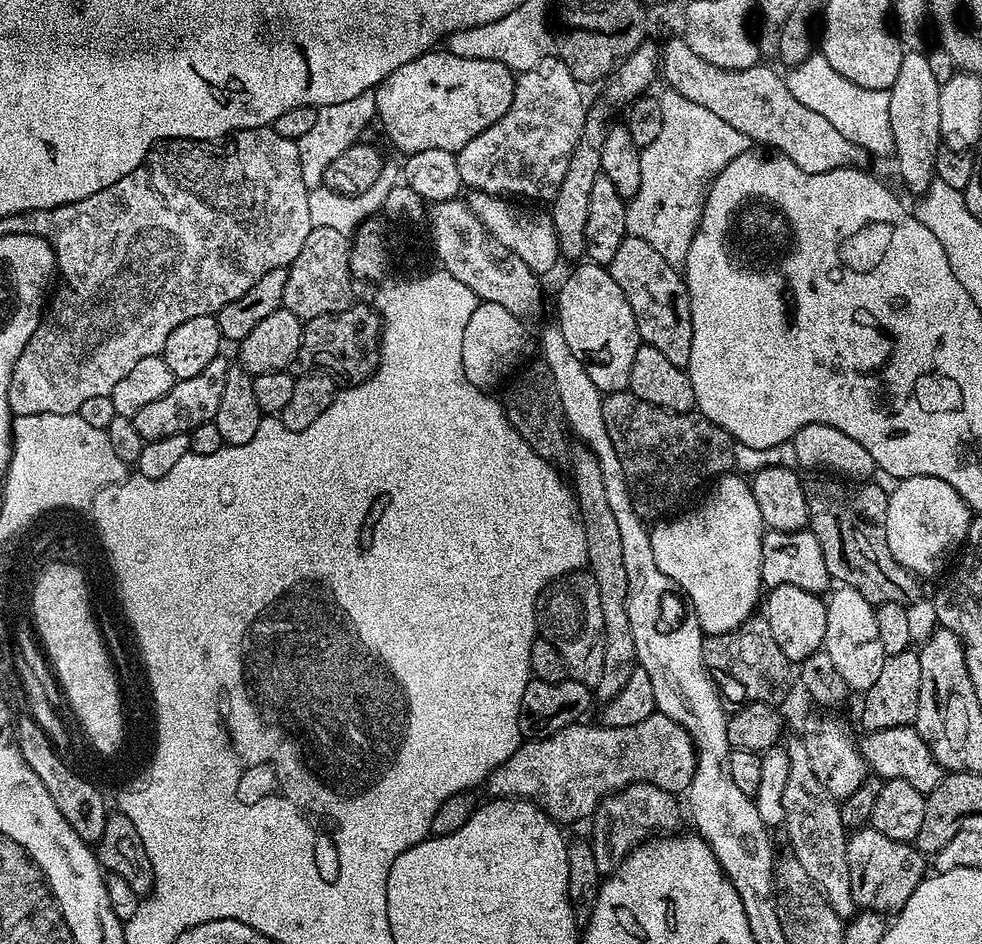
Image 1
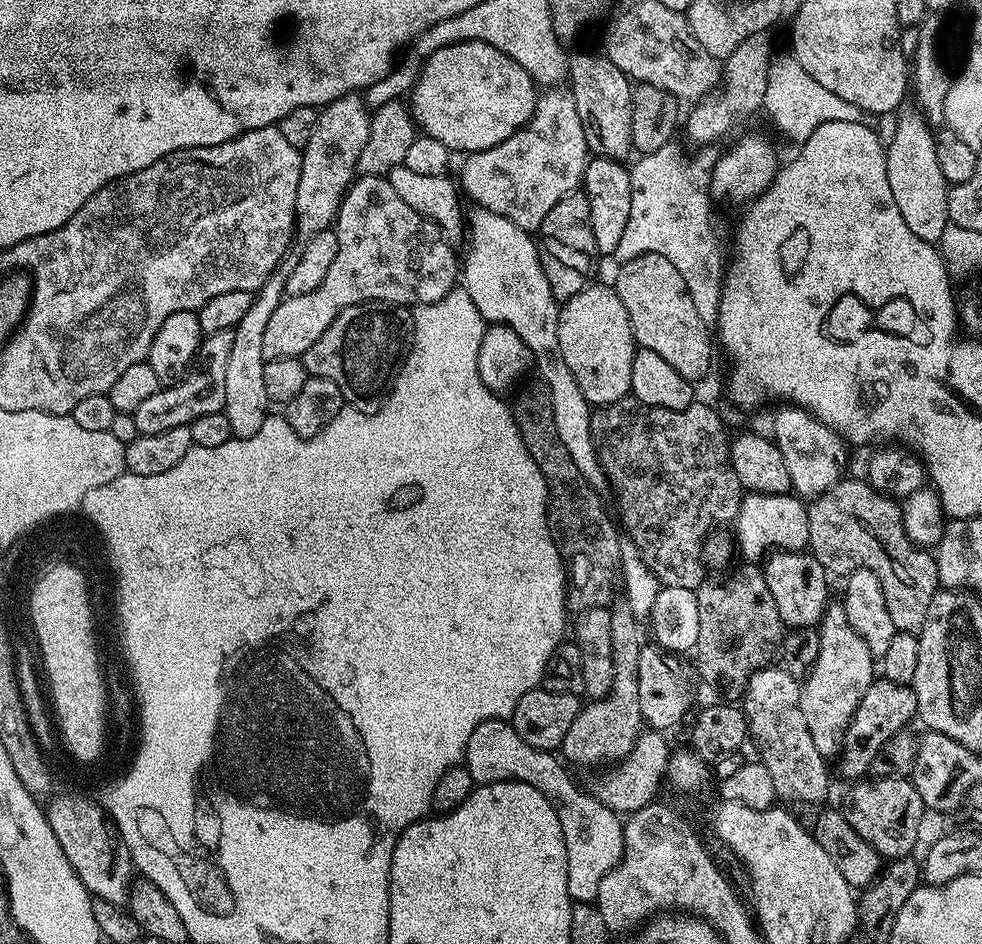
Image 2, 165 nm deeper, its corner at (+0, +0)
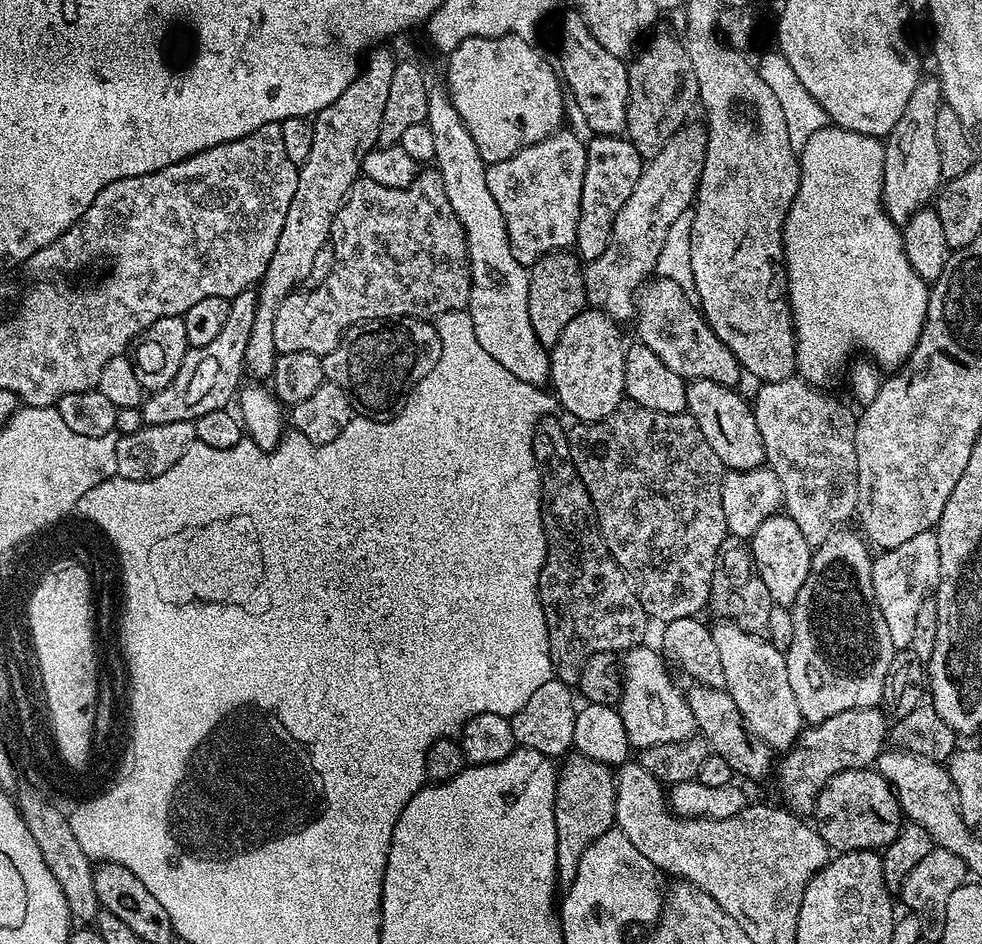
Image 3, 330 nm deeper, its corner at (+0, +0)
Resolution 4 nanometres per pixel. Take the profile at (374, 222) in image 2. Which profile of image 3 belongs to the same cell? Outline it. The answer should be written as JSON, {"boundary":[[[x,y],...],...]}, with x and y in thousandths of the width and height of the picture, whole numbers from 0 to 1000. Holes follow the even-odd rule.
{"boundary":[[[443,180],[425,181],[423,189],[418,193],[418,197],[412,199],[402,199],[401,197],[389,197],[380,191],[370,189],[358,194],[358,200],[350,210],[350,217],[344,222],[344,227],[338,236],[338,248],[336,257],[340,265],[340,282],[336,290],[327,301],[317,302],[313,307],[302,307],[296,309],[283,324],[283,334],[279,337],[279,367],[282,374],[298,373],[299,371],[312,371],[312,375],[320,375],[329,378],[344,367],[350,351],[362,343],[372,341],[390,341],[392,339],[405,339],[413,335],[425,337],[443,337],[455,331],[471,331],[476,327],[477,317],[479,316],[479,303],[481,302],[481,291],[479,290],[479,273],[477,272],[477,262],[475,261],[475,248],[470,235],[466,235],[466,227],[458,219],[458,210],[454,210],[454,197],[450,197],[448,183]]]}

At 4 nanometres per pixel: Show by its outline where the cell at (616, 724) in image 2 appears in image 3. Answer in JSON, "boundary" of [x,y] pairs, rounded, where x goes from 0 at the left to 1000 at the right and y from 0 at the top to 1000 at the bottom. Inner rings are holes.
{"boundary":[[[579,800],[568,814],[564,845],[564,879],[568,888],[566,930],[574,939],[585,934],[597,896],[620,881],[627,871],[627,819],[618,808],[599,801],[602,800]]]}

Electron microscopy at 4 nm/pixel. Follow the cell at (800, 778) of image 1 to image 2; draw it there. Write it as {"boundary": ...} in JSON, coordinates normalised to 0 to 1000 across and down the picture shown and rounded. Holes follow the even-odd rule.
{"boundary":[[[783,706],[772,710],[763,719],[758,728],[756,738],[756,753],[762,762],[762,779],[765,787],[770,787],[774,796],[773,808],[779,809],[784,816],[784,825],[788,827],[788,837],[795,849],[816,847],[819,852],[831,852],[843,843],[843,814],[841,803],[833,799],[828,784],[825,782],[825,772],[821,770],[821,761],[817,761],[815,747],[816,721],[805,716],[798,707]]]}

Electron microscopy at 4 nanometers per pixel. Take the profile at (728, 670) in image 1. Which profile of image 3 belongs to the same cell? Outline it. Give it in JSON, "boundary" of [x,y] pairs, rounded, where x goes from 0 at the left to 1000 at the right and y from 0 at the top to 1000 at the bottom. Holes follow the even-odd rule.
{"boundary":[[[740,567],[734,576],[733,587],[726,606],[723,644],[730,648],[734,658],[751,661],[756,667],[771,672],[781,671],[781,659],[787,642],[784,625],[770,603],[766,583],[761,571]]]}

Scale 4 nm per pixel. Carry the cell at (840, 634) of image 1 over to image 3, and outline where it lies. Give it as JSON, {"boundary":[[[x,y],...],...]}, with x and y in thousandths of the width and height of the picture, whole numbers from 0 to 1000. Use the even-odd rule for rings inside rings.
{"boundary":[[[940,564],[932,572],[919,574],[919,578],[907,582],[906,587],[897,588],[888,603],[888,620],[892,641],[906,663],[906,680],[913,689],[925,689],[929,684],[929,668],[933,665],[933,651],[941,636],[946,635],[947,625],[957,614],[957,584],[952,567]]]}

